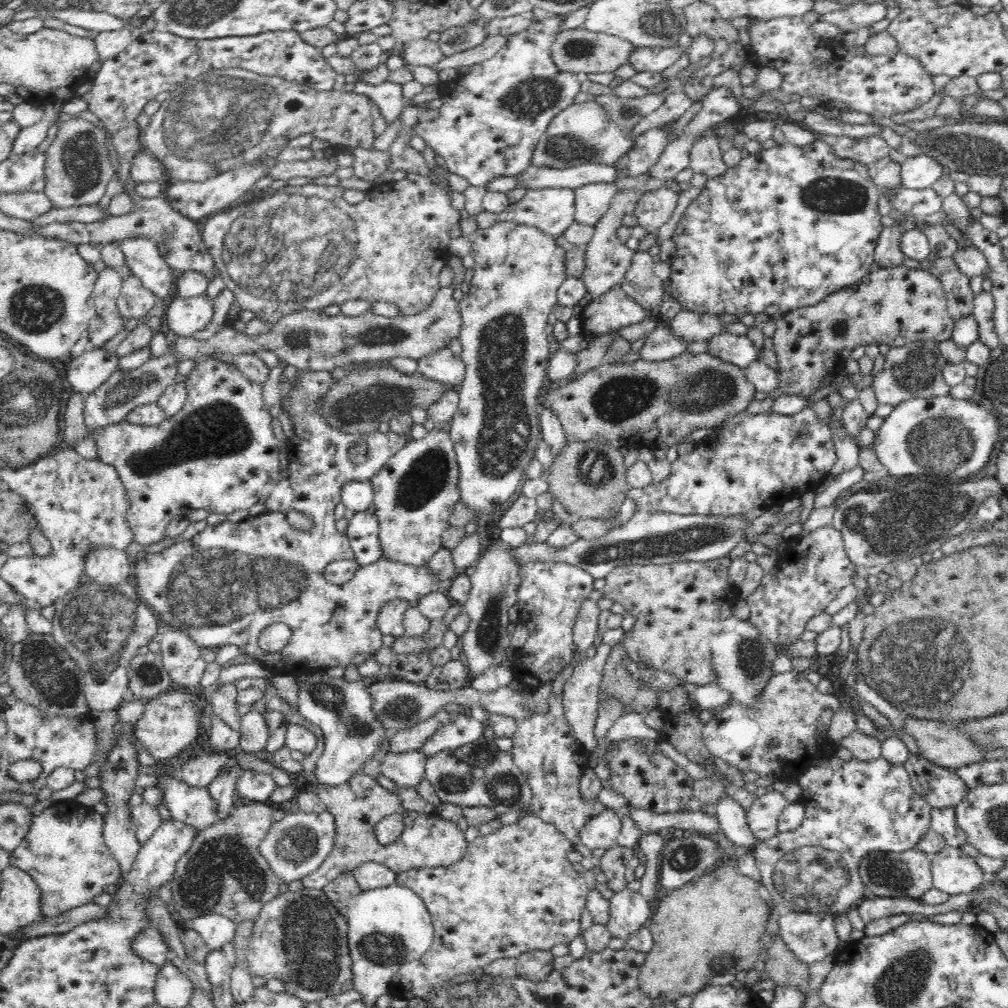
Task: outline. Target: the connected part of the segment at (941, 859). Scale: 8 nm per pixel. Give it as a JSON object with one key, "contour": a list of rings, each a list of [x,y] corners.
{"contour":[[[946,846],[932,857],[933,887],[949,895],[972,892],[985,882],[985,872],[974,858]]]}

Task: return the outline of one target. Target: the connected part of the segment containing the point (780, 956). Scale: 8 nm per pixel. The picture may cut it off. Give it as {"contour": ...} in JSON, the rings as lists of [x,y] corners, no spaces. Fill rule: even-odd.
{"contour":[[[780,937],[772,943],[767,954],[764,977],[772,979],[778,987],[792,987],[802,992],[805,996],[802,1004],[804,1006],[810,984],[808,965],[796,959]]]}

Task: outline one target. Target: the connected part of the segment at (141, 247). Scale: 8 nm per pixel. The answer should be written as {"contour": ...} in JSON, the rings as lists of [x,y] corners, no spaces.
{"contour":[[[136,237],[118,241],[125,255],[125,264],[133,276],[148,288],[158,299],[170,299],[173,294],[174,274],[163,260],[157,245],[146,237]]]}

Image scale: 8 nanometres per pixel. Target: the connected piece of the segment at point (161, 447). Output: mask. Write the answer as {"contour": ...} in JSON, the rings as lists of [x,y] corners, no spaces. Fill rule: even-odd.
{"contour":[[[208,359],[207,361],[199,362],[195,368],[186,376],[186,381],[183,382],[186,388],[187,396],[186,402],[180,412],[177,412],[172,418],[164,419],[164,422],[156,426],[146,426],[143,424],[132,424],[126,420],[107,426],[100,429],[93,438],[98,447],[98,459],[103,463],[112,465],[118,475],[120,481],[124,485],[126,491],[126,499],[128,499],[128,513],[125,517],[130,531],[132,531],[132,540],[138,544],[148,545],[154,542],[160,542],[164,538],[166,526],[177,517],[187,517],[188,512],[191,510],[208,509],[210,513],[231,515],[240,510],[250,511],[254,504],[258,502],[265,503],[270,493],[274,490],[279,480],[286,478],[284,470],[280,467],[280,460],[278,455],[280,449],[276,441],[276,436],[272,431],[272,419],[269,407],[265,403],[264,386],[259,383],[252,382],[248,377],[244,376],[242,371],[234,365],[234,362],[222,362],[218,359]]]}

